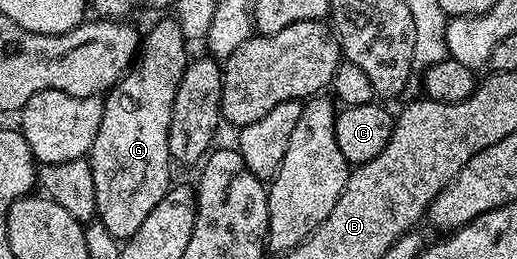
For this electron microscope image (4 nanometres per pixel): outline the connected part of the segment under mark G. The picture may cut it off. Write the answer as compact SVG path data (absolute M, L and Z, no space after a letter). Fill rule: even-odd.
M175 18L160 20L142 36L140 51L134 61L134 67L121 76L119 82L108 89L103 97L102 126L98 126L98 134L94 138L94 146L90 153L90 163L94 174L94 198L96 199L96 216L98 221L120 242L128 239L146 222L150 210L162 202L167 194L170 181L173 179L174 161L170 154L170 122L174 110L174 98L178 82L182 82L182 74L190 59L189 41L185 40L182 30Z

